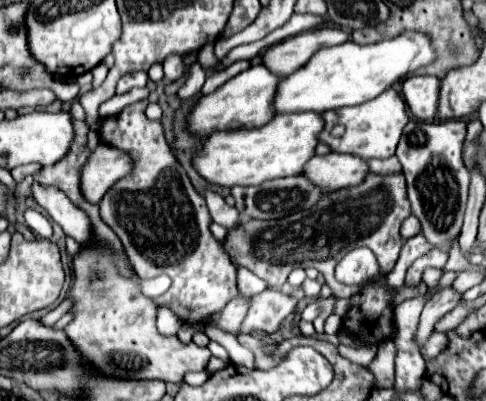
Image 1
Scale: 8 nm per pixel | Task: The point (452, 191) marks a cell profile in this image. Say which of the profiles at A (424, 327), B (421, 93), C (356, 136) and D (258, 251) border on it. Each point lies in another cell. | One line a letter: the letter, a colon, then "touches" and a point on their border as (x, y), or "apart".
A: apart
B: touches (423, 120)
C: touches (400, 136)
D: touches (406, 191)

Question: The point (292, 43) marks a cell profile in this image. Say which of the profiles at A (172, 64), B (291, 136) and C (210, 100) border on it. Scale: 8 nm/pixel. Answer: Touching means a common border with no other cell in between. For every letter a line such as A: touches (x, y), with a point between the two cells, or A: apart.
A: apart
B: apart
C: touches (271, 70)

